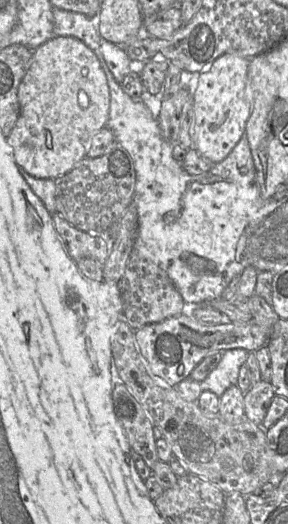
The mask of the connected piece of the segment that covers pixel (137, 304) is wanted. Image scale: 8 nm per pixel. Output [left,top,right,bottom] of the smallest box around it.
[117,253,190,330]

